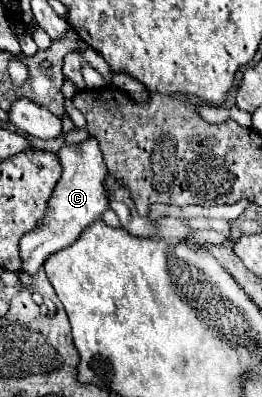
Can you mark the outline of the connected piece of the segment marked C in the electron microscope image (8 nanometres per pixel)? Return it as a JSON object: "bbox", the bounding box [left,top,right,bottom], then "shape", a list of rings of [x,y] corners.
{"bbox":[19,137,109,275],"shape":[[[93,137],[79,145],[65,145],[59,151],[59,159],[63,165],[63,175],[51,193],[47,201],[45,215],[41,217],[39,225],[25,233],[19,243],[19,255],[21,255],[21,271],[27,275],[35,275],[43,263],[49,259],[49,255],[69,247],[85,227],[99,221],[101,215],[109,209],[109,189],[107,185],[107,167],[101,155],[101,149]]]}

